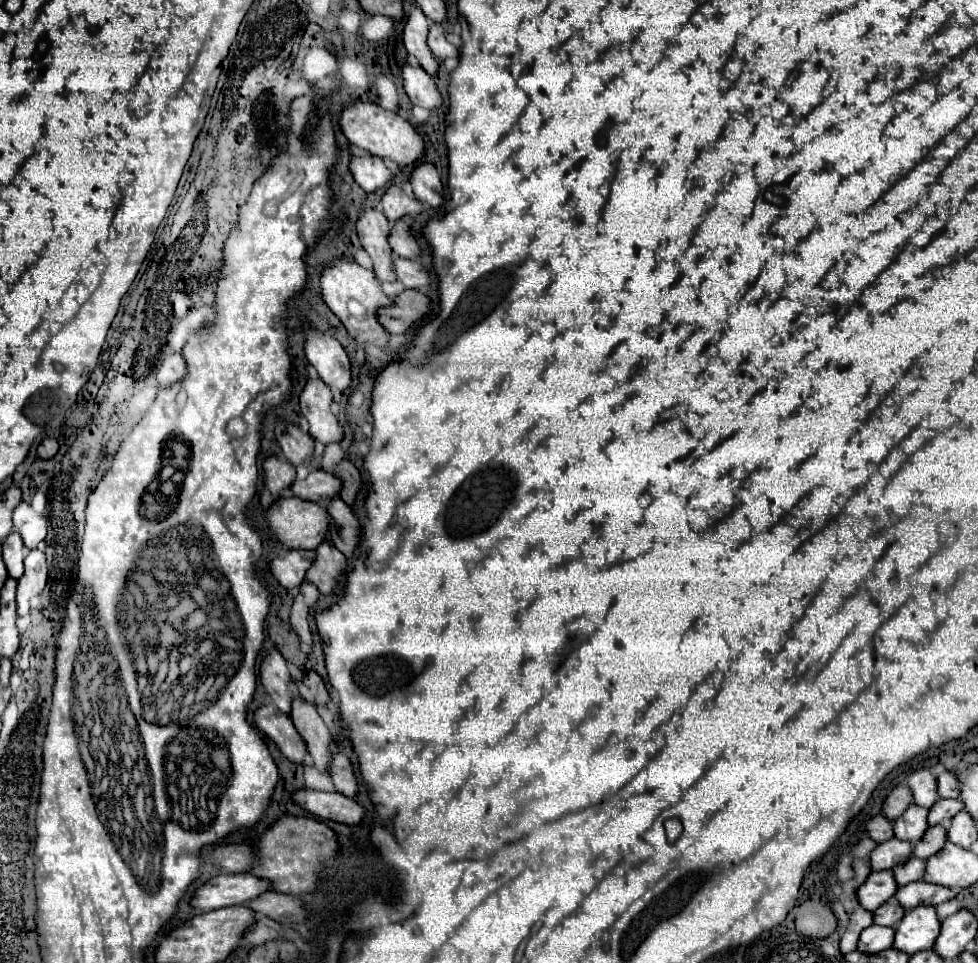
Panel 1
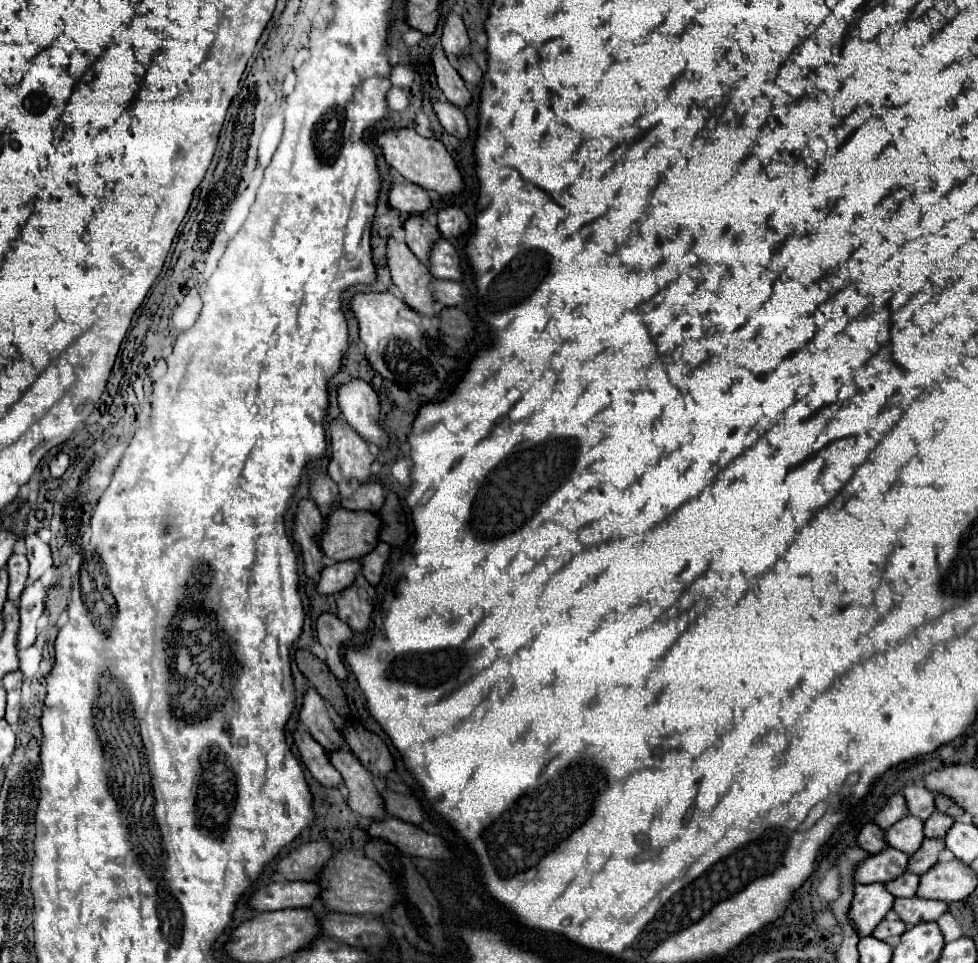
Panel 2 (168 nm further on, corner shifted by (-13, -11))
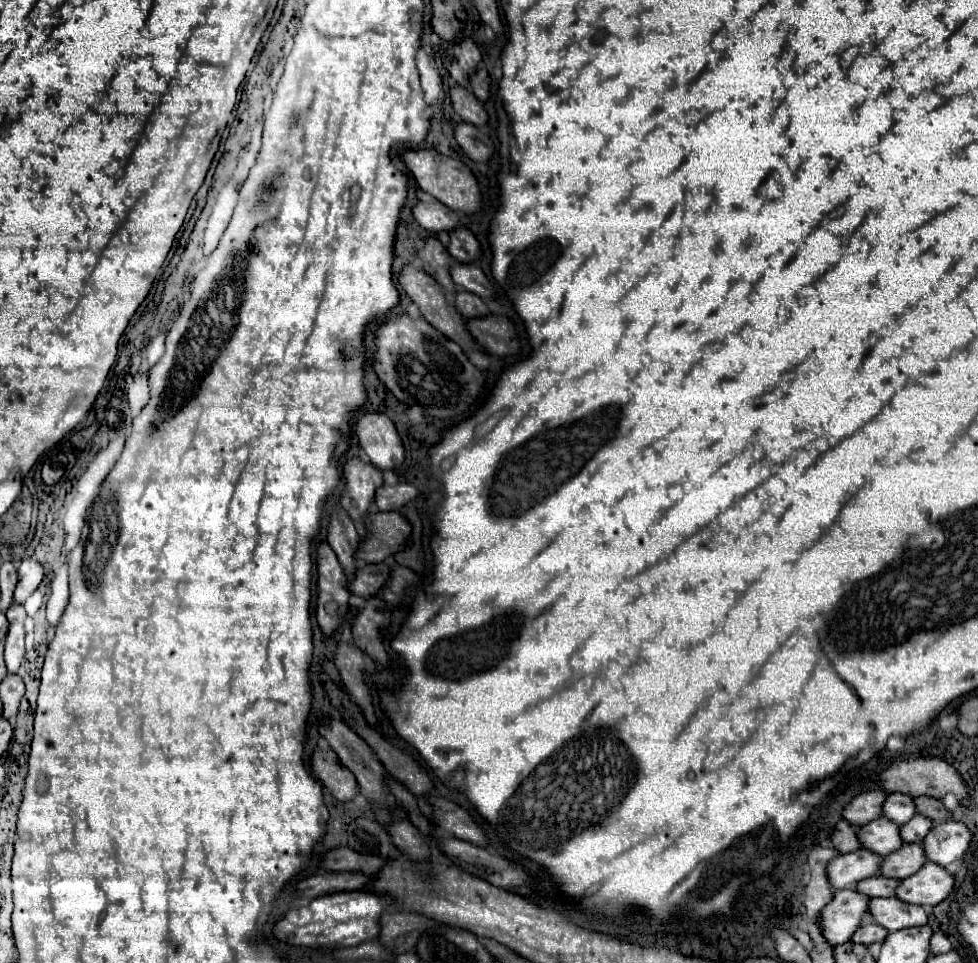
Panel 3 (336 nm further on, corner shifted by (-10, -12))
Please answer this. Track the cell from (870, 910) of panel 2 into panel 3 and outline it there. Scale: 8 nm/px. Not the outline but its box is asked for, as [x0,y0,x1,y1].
[819,890,869,946]

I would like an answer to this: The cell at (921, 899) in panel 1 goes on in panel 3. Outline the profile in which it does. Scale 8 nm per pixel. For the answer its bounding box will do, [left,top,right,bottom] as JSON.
[869,896,927,932]

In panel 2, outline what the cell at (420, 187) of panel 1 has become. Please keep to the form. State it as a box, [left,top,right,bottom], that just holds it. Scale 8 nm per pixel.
[438,205,470,237]

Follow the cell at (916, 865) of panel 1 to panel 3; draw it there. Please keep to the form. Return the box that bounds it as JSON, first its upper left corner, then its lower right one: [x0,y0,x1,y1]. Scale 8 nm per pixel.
[855,876,897,898]

